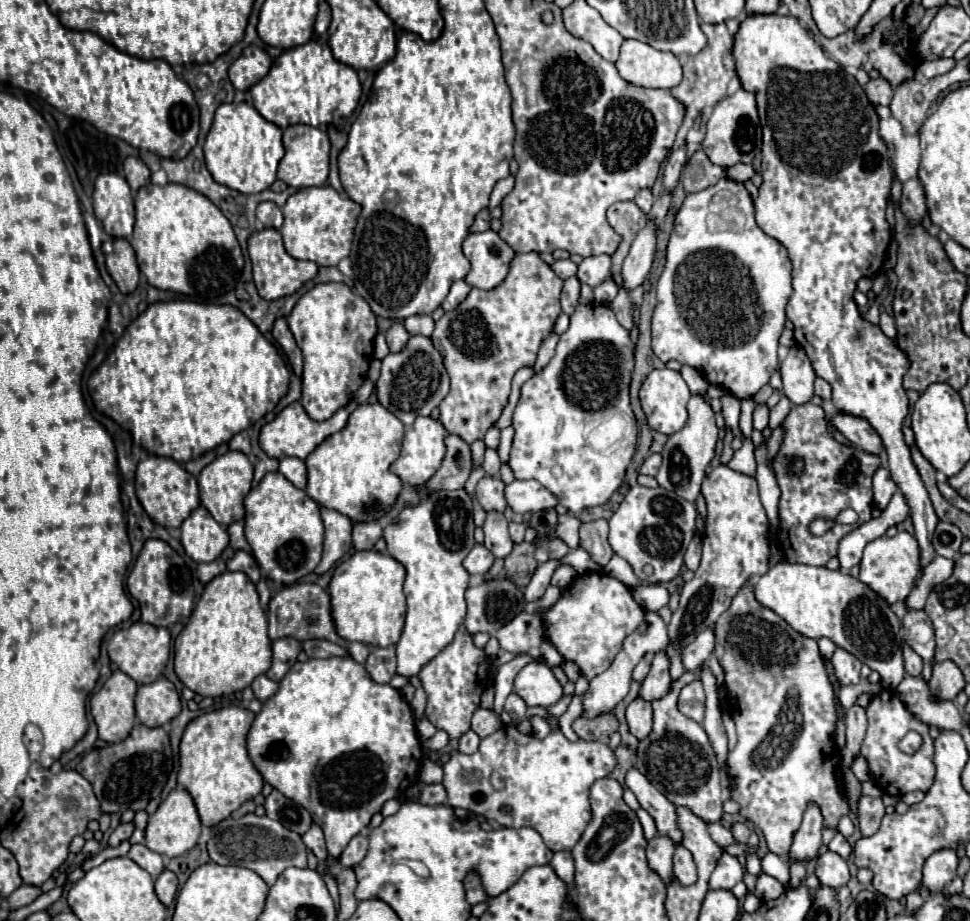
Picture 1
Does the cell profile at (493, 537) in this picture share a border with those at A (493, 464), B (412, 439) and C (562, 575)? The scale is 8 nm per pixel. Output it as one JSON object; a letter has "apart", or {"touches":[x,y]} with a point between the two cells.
{"A":"apart","B":"apart","C":"apart"}

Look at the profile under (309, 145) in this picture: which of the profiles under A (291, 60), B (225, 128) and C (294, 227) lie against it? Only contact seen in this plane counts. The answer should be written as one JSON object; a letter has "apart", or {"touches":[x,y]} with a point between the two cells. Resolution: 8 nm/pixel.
{"A":{"touches":[303,123]},"B":{"touches":[283,154]},"C":{"touches":[310,186]}}

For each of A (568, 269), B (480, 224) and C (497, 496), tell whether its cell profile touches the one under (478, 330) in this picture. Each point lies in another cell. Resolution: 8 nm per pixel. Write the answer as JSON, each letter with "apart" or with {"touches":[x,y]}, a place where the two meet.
{"A":{"touches":[555,272]},"B":"apart","C":"apart"}

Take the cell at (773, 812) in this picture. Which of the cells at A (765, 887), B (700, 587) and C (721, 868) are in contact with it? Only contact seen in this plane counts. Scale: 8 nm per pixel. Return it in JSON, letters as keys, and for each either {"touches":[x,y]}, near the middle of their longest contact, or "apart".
{"A":"apart","B":{"touches":[731,599]},"C":"apart"}

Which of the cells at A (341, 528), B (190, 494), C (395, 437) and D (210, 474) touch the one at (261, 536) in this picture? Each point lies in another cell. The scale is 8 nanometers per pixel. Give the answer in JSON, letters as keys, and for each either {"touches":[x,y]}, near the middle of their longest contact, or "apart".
{"A":{"touches":[323,539]},"B":"apart","C":{"touches":[312,498]},"D":{"touches":[243,503]}}

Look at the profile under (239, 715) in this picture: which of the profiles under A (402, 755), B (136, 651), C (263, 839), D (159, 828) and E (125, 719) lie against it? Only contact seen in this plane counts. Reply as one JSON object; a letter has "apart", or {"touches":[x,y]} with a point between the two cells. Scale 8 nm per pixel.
{"A":{"touches":[249,754]},"B":"apart","C":{"touches":[219,821]},"D":{"touches":[194,804]},"E":"apart"}

